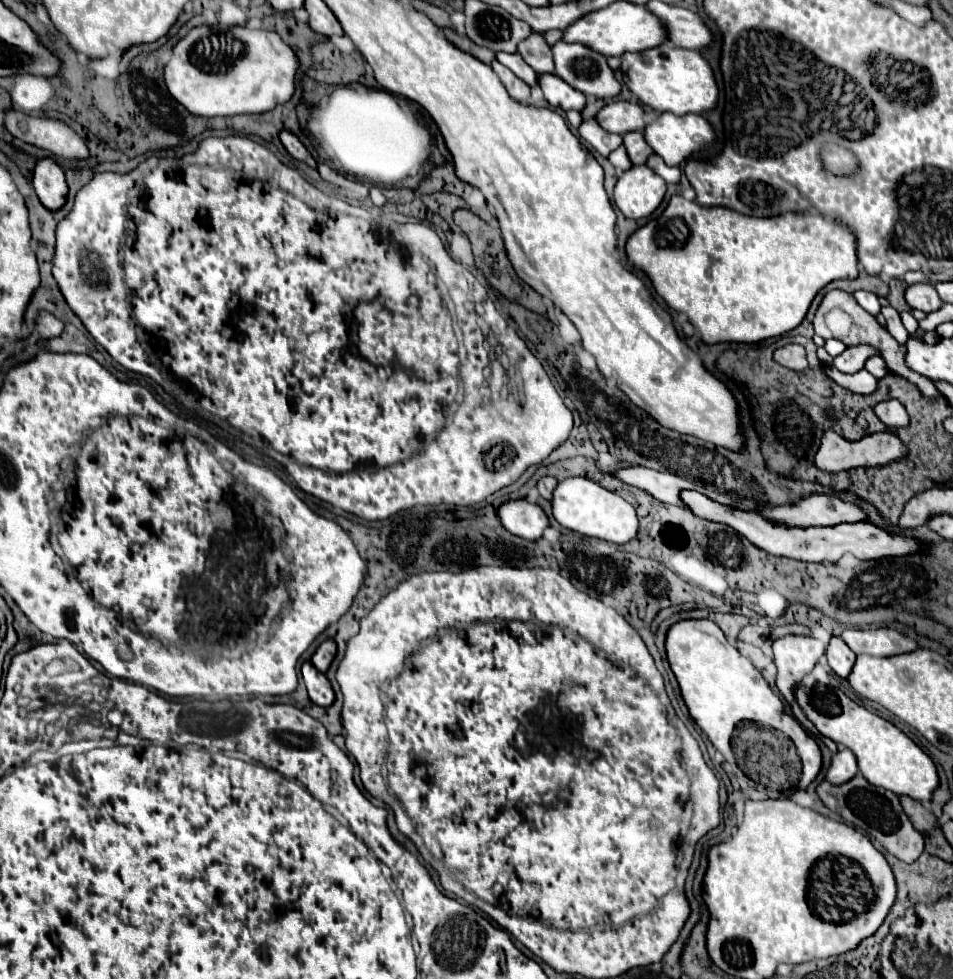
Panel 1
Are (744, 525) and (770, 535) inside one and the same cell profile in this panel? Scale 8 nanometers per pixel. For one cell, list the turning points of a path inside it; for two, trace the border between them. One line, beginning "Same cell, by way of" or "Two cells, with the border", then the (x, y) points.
Same cell, by way of (757, 533)

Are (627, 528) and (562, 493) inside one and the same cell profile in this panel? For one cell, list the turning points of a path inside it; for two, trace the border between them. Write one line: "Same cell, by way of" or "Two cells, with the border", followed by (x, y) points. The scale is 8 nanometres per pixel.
Same cell, by way of (595, 507)

